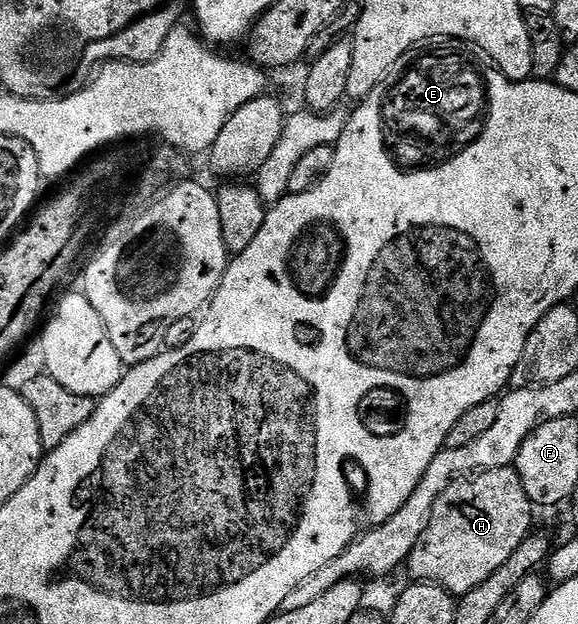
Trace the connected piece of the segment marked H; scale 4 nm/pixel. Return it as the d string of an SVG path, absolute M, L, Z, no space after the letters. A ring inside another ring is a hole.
M513 466L471 473L456 479L440 493L436 505L432 509L432 517L420 537L416 541L416 549L412 549L408 560L410 579L420 583L435 583L455 597L467 595L480 581L488 581L500 565L520 549L524 540L532 534L530 527L534 523L536 508L528 493L524 493L524 481L520 481L517 470Z

